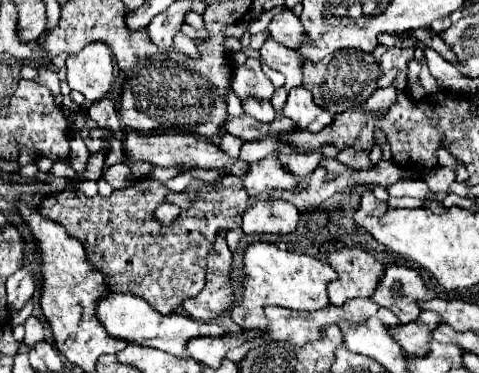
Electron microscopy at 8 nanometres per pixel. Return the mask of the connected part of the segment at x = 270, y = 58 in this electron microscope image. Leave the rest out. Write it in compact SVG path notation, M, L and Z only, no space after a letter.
M268 39L262 49L262 59L268 67L280 71L286 75L286 91L294 89L294 87L300 87L302 85L302 55L284 47L282 43L276 43L274 39Z

